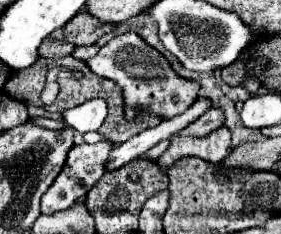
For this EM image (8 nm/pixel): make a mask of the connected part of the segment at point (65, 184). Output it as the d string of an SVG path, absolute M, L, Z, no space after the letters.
M109 141L97 143L97 145L75 145L69 151L69 155L67 155L65 169L57 175L55 183L41 197L41 213L43 215L53 215L57 211L63 211L63 209L71 207L77 199L85 197L87 191L103 177L103 173L105 173L105 161L107 161L111 149L113 149L113 143L109 143Z

